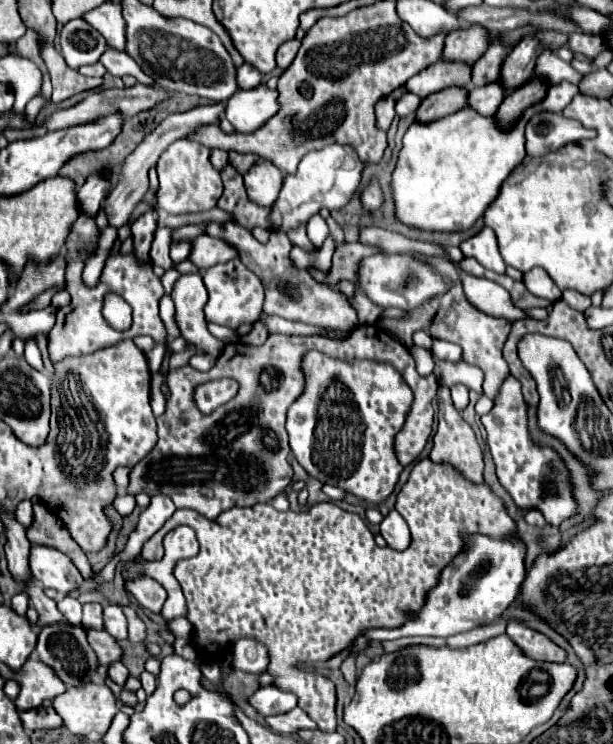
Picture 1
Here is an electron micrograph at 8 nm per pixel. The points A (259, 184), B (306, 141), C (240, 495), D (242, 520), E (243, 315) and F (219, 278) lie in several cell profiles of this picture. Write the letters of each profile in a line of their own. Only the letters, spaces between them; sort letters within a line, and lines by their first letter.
A
B
C
D
E F

